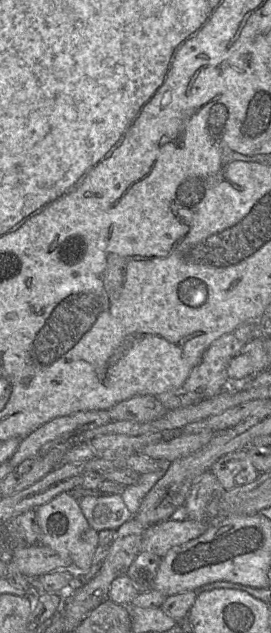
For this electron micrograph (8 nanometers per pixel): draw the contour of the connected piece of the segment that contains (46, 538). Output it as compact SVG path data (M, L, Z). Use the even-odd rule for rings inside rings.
M62 492L50 501L37 507L37 516L41 528L40 543L71 561L74 573L82 573L93 560L99 546L98 532L89 524L83 514L77 497L70 492Z

